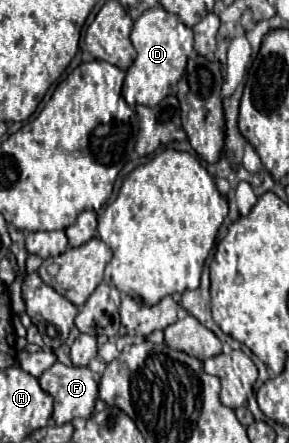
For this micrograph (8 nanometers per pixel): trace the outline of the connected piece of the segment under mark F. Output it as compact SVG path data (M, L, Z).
M55 362L49 370L45 370L39 378L39 384L55 400L55 424L61 426L73 418L89 418L95 408L99 380L101 376L87 366L77 368Z

